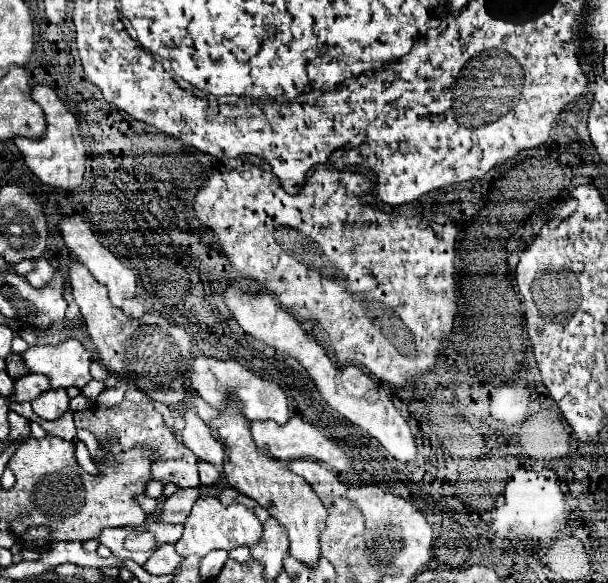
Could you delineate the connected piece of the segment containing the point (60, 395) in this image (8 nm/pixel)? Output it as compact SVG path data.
M58 388L58 390L46 390L44 394L40 394L40 398L32 400L32 408L40 418L56 420L68 410L68 402L70 398L66 390Z

